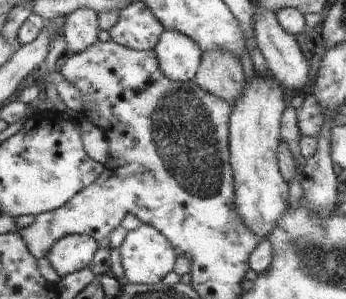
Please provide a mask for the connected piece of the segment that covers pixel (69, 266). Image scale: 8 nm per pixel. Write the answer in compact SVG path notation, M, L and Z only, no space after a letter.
M71 235L61 239L49 253L48 261L61 278L86 269L97 253L97 241L89 235Z

